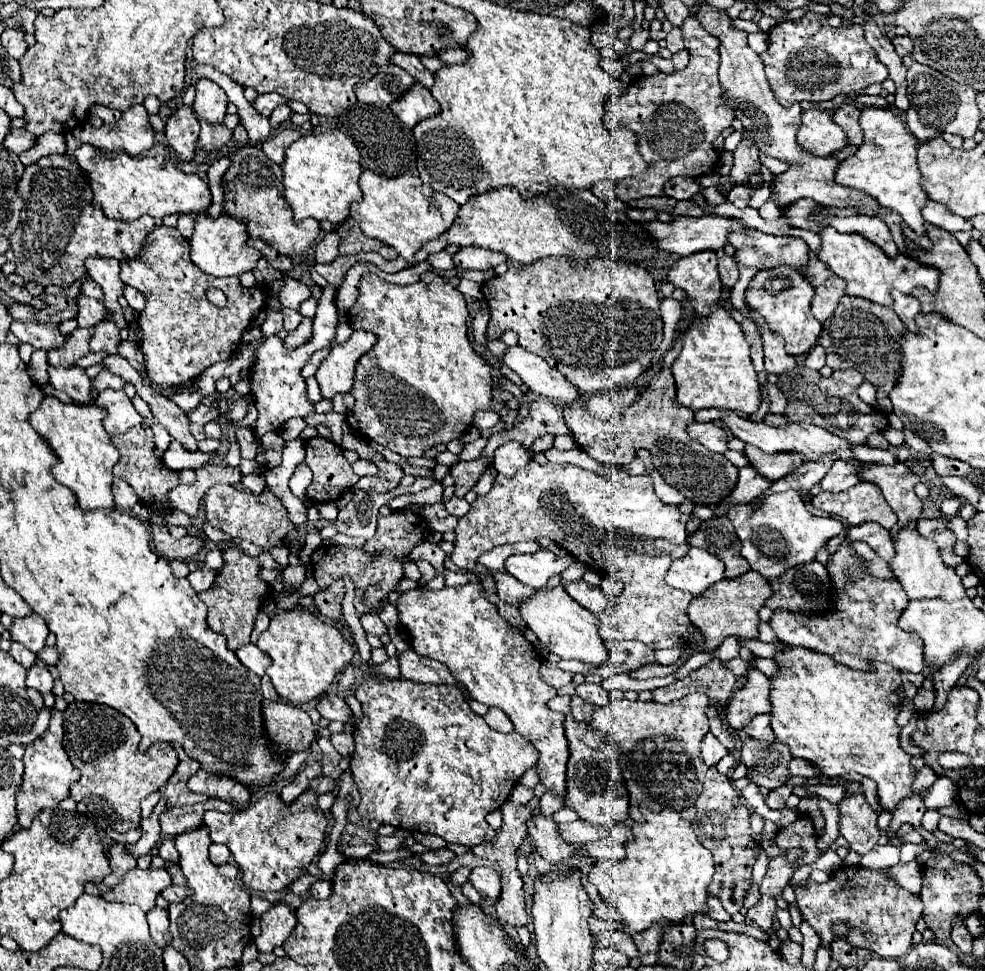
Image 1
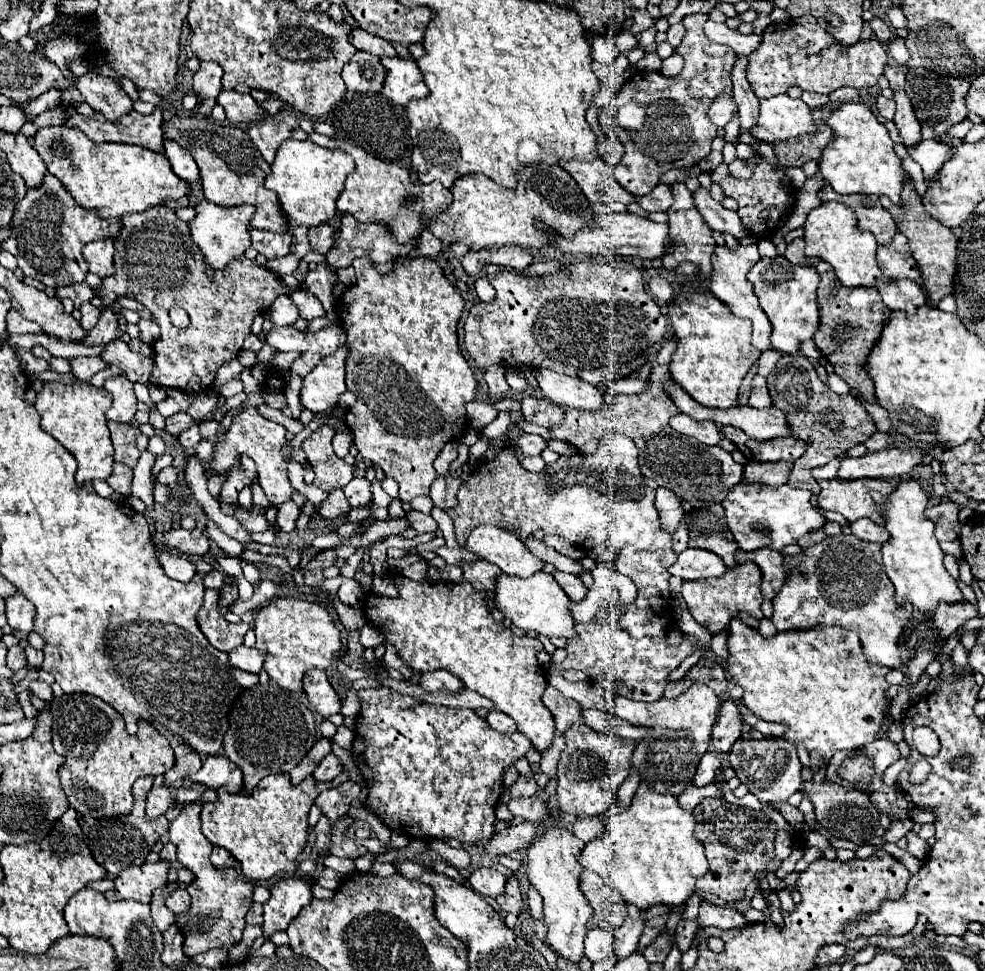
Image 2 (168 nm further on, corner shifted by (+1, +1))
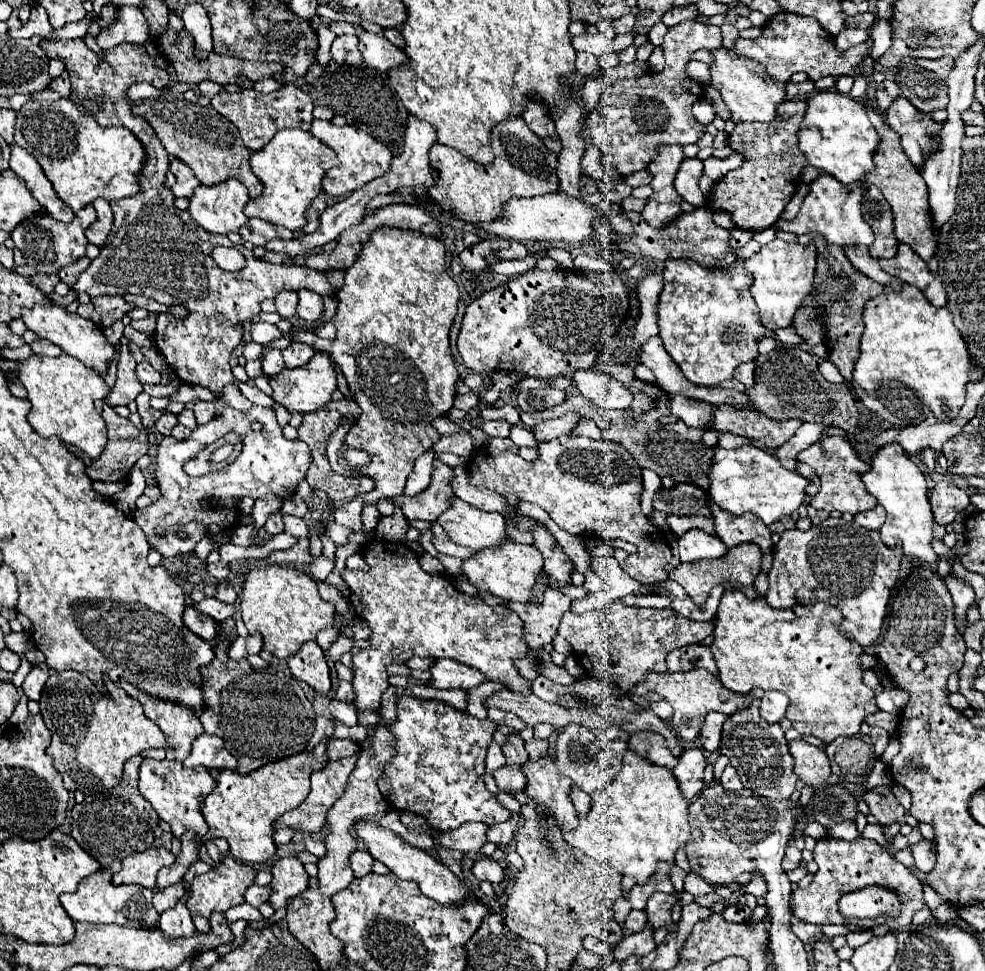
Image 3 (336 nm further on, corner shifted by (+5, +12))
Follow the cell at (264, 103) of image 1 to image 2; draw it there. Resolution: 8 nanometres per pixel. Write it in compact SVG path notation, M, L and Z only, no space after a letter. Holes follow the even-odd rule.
M222 91L216 99L228 117L230 125L246 125L250 119L266 119L268 111L252 99L250 93L236 93L236 91Z

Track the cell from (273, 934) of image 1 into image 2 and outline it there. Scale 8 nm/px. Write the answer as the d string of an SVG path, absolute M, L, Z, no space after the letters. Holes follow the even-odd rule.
M284 879L270 889L270 899L264 903L262 933L270 939L276 931L288 929L300 909L312 899L310 883L300 879Z

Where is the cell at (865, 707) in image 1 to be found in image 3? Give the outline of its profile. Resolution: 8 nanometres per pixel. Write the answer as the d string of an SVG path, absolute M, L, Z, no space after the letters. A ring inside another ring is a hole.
M726 588L716 612L714 642L710 646L714 662L718 666L720 682L738 694L748 694L756 688L780 690L790 696L788 720L800 734L812 734L824 744L830 744L838 736L854 736L860 732L860 724L866 714L876 712L874 690L862 684L864 670L860 668L862 646L842 636L838 624L842 614L830 606L830 602L796 604L790 610L770 608L764 598L748 598L740 588Z

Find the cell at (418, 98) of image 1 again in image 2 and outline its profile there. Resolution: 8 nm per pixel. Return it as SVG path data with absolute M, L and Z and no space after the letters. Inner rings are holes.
M384 57L382 63L388 71L388 79L382 87L382 95L386 99L406 107L406 103L412 99L422 99L428 95L428 87L424 85L424 77L416 61L402 57Z

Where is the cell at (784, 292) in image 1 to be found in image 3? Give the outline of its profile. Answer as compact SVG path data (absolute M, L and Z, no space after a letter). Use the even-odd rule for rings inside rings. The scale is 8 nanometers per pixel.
M772 240L770 244L762 246L752 258L744 262L746 270L754 276L754 284L750 288L762 324L770 330L788 328L792 322L794 312L802 304L802 300L812 290L814 280L814 268L816 268L816 248L814 244L802 246L798 242L784 242L784 240Z

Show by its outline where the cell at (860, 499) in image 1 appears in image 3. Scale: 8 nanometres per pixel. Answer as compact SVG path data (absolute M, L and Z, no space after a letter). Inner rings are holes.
M826 436L822 440L818 440L816 444L812 444L810 448L806 448L804 452L800 452L796 456L798 462L804 462L804 464L810 464L816 474L820 476L820 492L810 500L810 506L812 508L822 508L822 510L840 510L842 514L848 512L848 514L858 514L858 512L864 512L864 510L870 510L876 506L876 500L874 496L870 496L862 484L862 478L860 474L866 472L870 468L868 462L864 462L856 450L850 446L850 442L842 436Z

